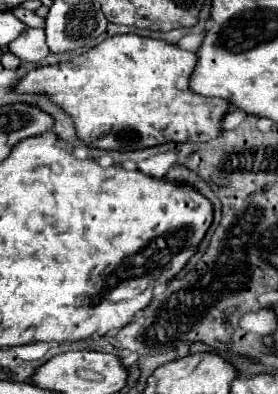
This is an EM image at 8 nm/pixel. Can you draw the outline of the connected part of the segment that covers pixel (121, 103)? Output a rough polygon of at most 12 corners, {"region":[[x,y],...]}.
{"region":[[110,36],[16,86],[92,148],[208,142],[228,102],[196,54]]}

